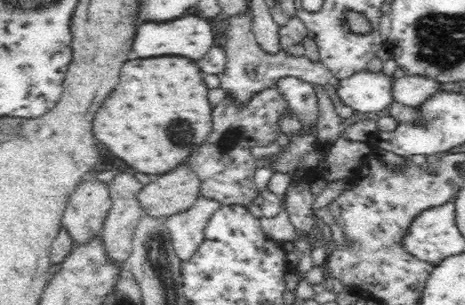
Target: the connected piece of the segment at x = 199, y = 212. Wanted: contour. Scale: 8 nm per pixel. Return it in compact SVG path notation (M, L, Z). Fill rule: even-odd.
M199 196L190 209L171 215L167 219L167 234L181 261L188 261L198 251L210 216L220 207L223 205L218 201Z

